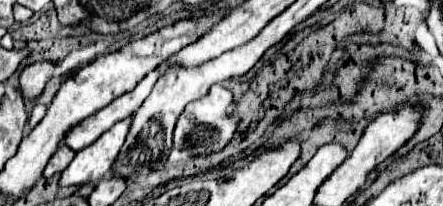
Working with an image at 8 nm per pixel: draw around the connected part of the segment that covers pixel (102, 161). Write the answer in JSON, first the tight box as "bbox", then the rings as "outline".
{"bbox":[60,117,132,187],"outline":[[[130,117],[118,121],[112,129],[102,133],[96,139],[96,143],[78,151],[72,163],[62,171],[60,185],[68,187],[68,185],[96,183],[100,177],[104,177],[112,169],[120,153],[120,147],[124,145],[124,139],[130,129],[130,121],[132,121]]]}

